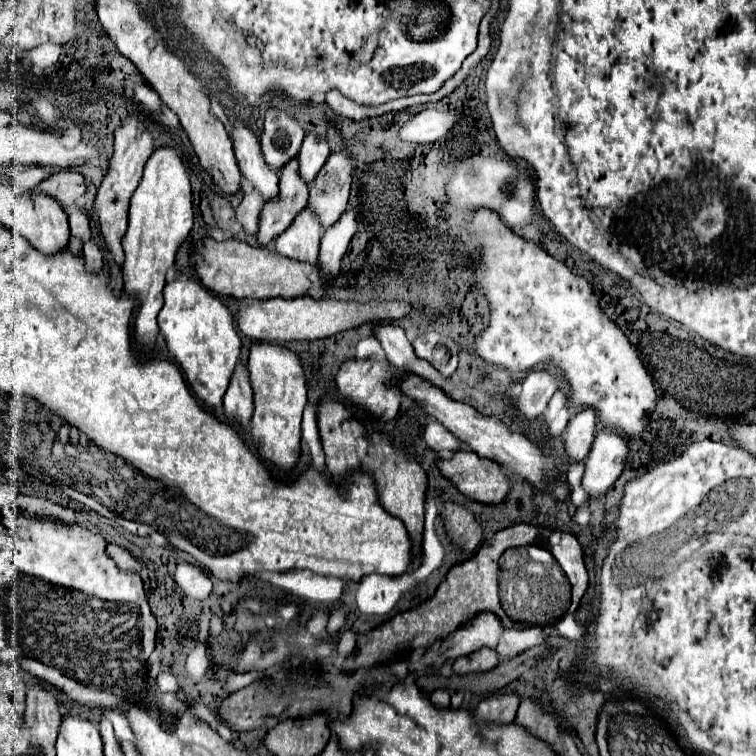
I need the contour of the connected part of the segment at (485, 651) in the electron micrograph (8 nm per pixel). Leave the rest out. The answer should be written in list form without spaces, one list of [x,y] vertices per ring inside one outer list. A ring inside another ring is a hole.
[[[480,648],[480,650],[464,656],[464,660],[456,660],[452,664],[452,672],[454,674],[486,672],[486,670],[492,670],[496,664],[498,664],[498,654],[490,648]]]

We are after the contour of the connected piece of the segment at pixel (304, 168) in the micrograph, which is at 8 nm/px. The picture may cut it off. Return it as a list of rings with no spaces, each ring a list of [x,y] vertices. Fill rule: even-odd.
[[[308,134],[304,138],[304,144],[298,154],[298,174],[306,184],[312,184],[320,168],[324,166],[326,158],[330,156],[330,146],[324,138],[318,138],[316,134]]]

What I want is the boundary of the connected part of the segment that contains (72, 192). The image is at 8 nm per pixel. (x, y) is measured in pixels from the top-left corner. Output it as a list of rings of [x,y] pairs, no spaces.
[[[62,170],[62,172],[46,178],[44,182],[40,182],[36,186],[36,192],[44,192],[46,196],[54,198],[60,206],[68,206],[68,204],[74,204],[86,192],[86,186],[84,186],[84,178],[80,174]]]

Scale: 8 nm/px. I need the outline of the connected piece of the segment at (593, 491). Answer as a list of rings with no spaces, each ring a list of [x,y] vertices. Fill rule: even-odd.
[[[598,432],[588,458],[584,460],[582,488],[588,494],[588,500],[598,498],[610,490],[624,470],[628,456],[628,446],[622,436],[616,432]]]

